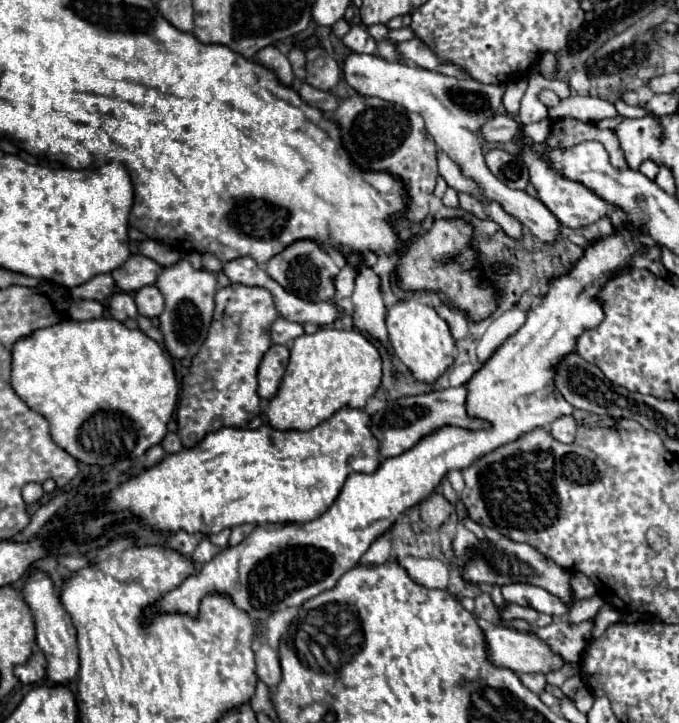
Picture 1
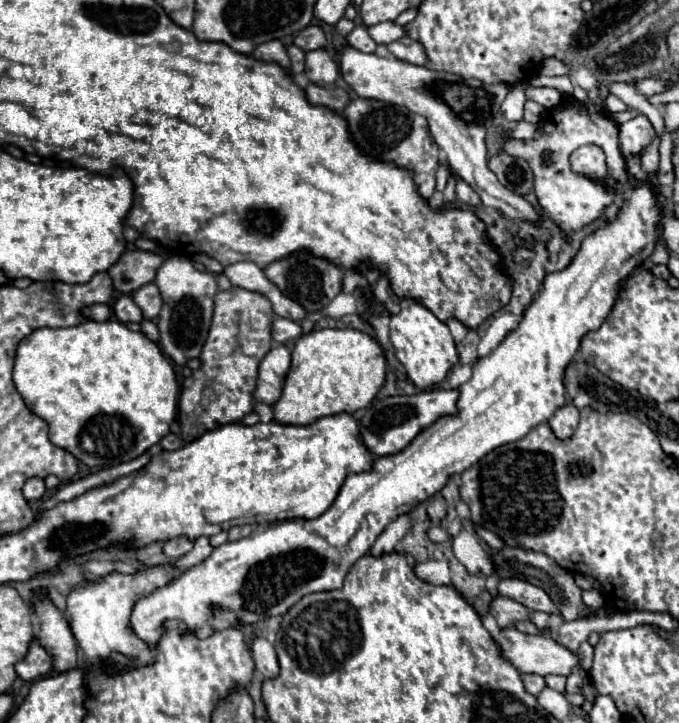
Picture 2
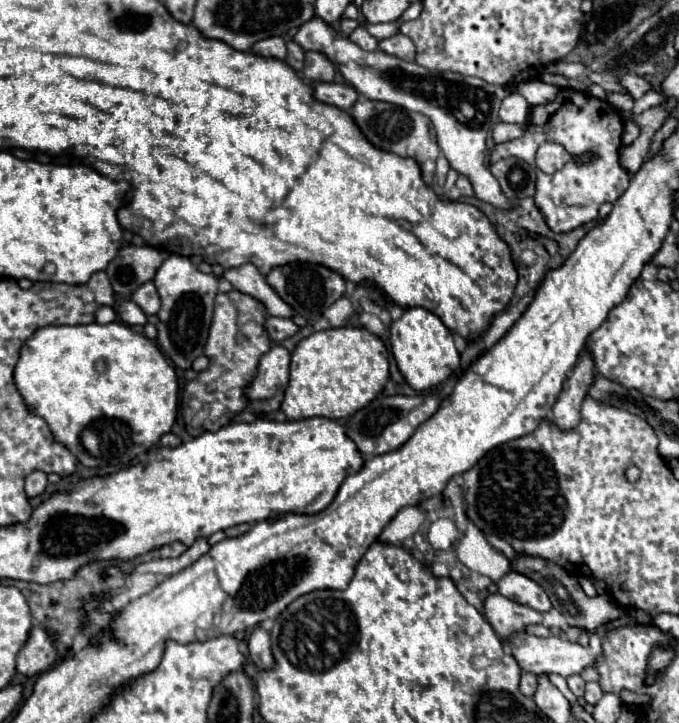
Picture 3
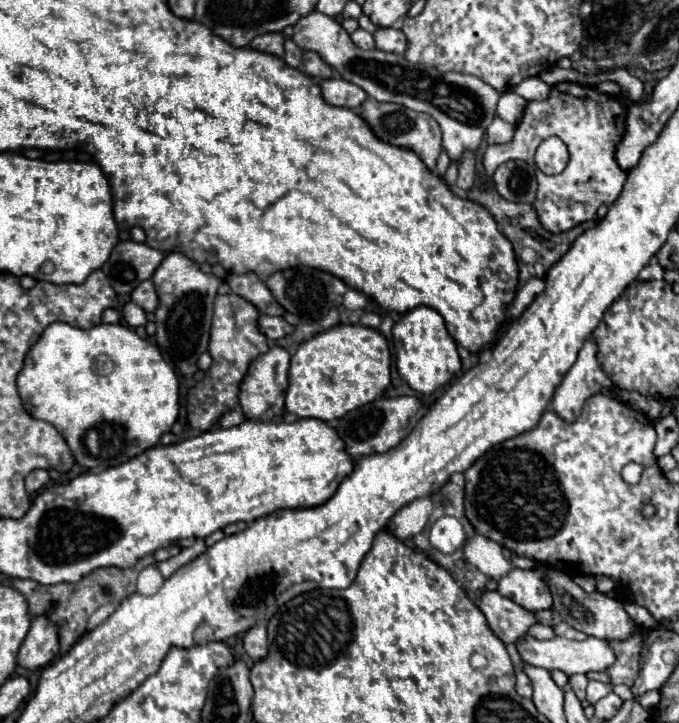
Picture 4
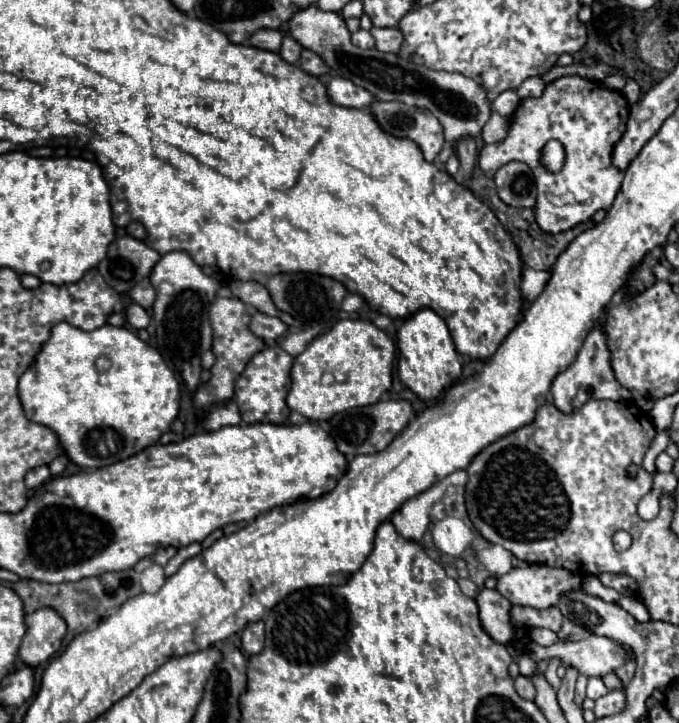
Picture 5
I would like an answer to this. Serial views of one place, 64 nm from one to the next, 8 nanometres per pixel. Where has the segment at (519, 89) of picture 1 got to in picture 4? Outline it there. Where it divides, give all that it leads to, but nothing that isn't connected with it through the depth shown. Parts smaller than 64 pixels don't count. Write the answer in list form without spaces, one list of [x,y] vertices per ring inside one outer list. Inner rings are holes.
[[[506,92],[502,94],[500,102],[498,102],[498,116],[510,124],[520,122],[520,114],[524,114],[524,106],[528,102],[524,98],[520,98],[516,92]]]

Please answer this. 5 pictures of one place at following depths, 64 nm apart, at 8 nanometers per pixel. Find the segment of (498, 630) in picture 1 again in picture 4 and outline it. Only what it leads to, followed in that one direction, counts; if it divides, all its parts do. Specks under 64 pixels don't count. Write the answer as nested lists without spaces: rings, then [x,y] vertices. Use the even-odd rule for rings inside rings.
[[[524,634],[522,638],[518,638],[516,648],[524,664],[532,664],[544,670],[562,670],[566,676],[586,674],[590,670],[604,672],[614,662],[614,652],[610,650],[608,642],[594,636],[588,636],[584,642],[576,642],[576,640],[566,640],[560,636],[554,636],[552,640],[536,640],[530,634]]]

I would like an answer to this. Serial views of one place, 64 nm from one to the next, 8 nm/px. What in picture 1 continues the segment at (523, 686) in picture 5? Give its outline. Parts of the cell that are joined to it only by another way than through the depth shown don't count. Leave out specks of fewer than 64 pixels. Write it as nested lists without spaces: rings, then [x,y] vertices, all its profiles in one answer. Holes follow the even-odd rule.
[[[540,672],[520,674],[520,680],[522,680],[522,684],[524,684],[526,688],[530,688],[530,690],[536,692],[536,694],[540,694],[540,692],[544,690],[544,686],[546,686],[546,676],[540,674]]]

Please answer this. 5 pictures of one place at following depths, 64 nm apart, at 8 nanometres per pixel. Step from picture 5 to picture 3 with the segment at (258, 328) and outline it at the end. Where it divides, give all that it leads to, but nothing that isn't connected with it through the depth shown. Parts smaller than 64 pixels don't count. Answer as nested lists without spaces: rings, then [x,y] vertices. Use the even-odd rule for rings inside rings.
[[[270,316],[266,320],[266,330],[268,330],[268,334],[270,334],[270,338],[274,342],[282,342],[282,340],[294,336],[300,328],[290,318],[274,318],[274,316]]]

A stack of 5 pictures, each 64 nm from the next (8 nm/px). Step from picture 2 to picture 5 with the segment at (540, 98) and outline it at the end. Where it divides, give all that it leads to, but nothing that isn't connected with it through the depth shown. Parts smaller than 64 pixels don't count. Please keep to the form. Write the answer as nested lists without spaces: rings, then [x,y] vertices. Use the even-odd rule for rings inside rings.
[[[534,76],[534,78],[526,78],[526,80],[518,86],[516,94],[518,94],[522,100],[524,100],[524,98],[538,98],[538,96],[544,92],[544,88],[546,88],[544,80],[542,80],[540,76]]]

